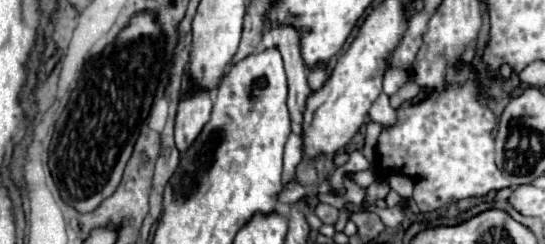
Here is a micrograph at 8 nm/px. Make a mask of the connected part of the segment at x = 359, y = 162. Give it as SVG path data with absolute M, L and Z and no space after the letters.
M355 150L355 152L351 152L347 164L341 170L343 172L361 172L361 170L367 170L367 168L369 168L369 160L359 150Z

